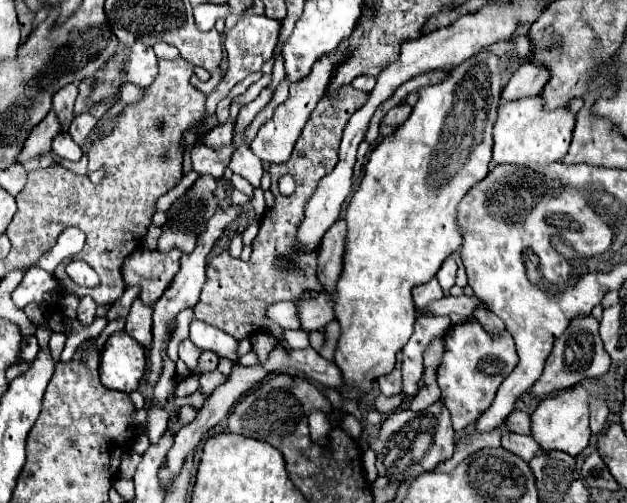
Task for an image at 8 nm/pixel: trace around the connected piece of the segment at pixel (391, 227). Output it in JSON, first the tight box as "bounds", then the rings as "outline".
{"bounds":[334,49,504,399],"outline":[[[484,49],[466,59],[462,65],[450,69],[440,83],[422,87],[418,91],[420,99],[412,107],[410,117],[370,153],[362,183],[346,209],[348,237],[344,271],[336,285],[336,319],[342,325],[342,337],[338,341],[334,363],[342,367],[344,381],[350,385],[344,387],[344,397],[360,399],[372,389],[372,381],[376,377],[394,369],[396,353],[410,339],[416,319],[416,305],[410,293],[412,287],[424,285],[436,277],[444,259],[462,245],[458,203],[488,175],[492,159],[492,127],[504,83],[500,63],[502,59],[498,55]]]}

